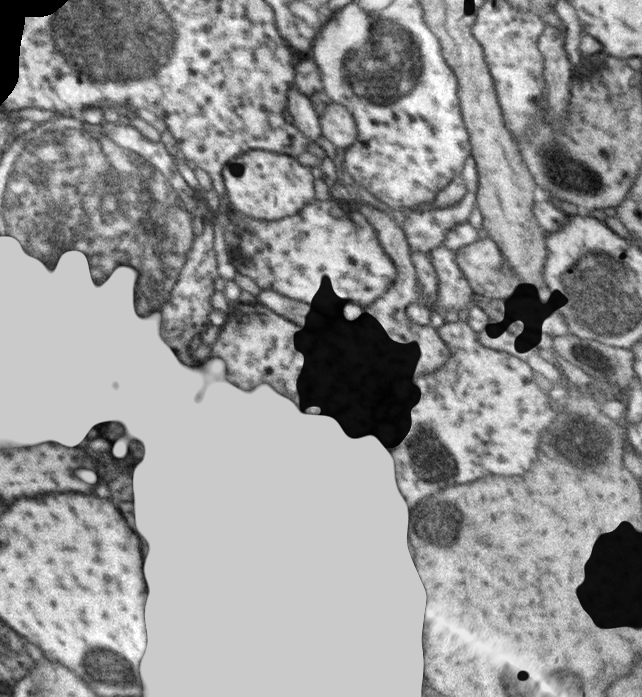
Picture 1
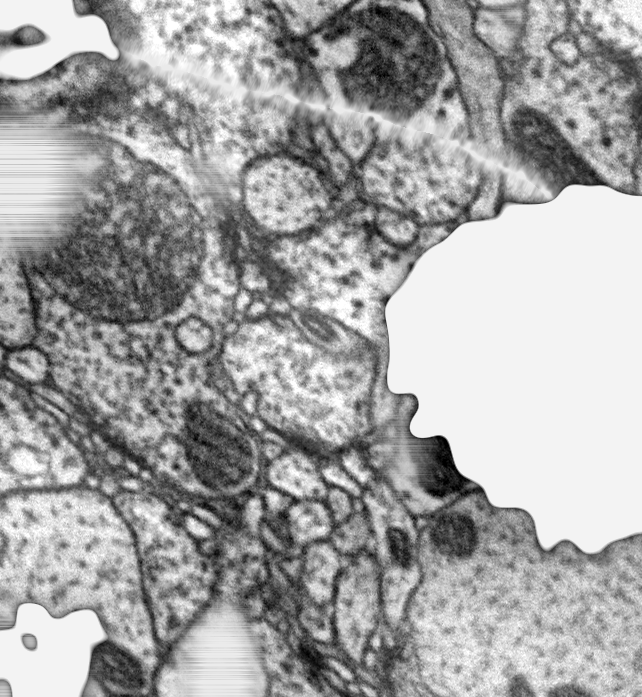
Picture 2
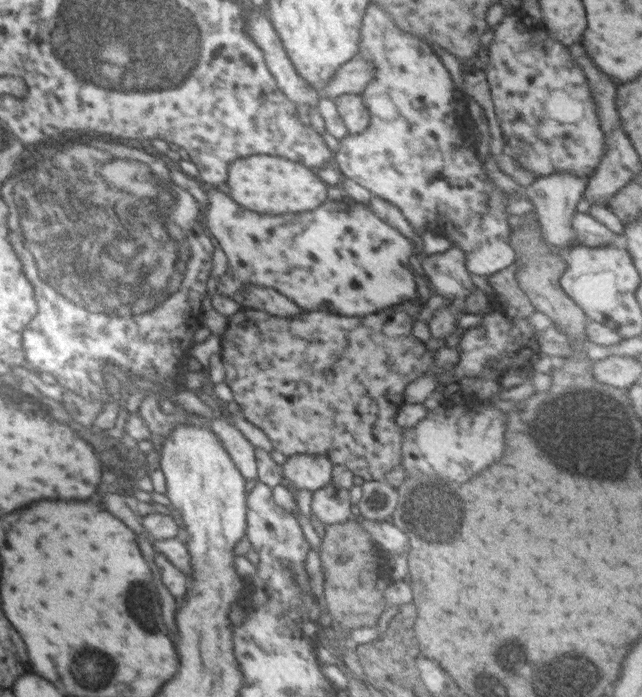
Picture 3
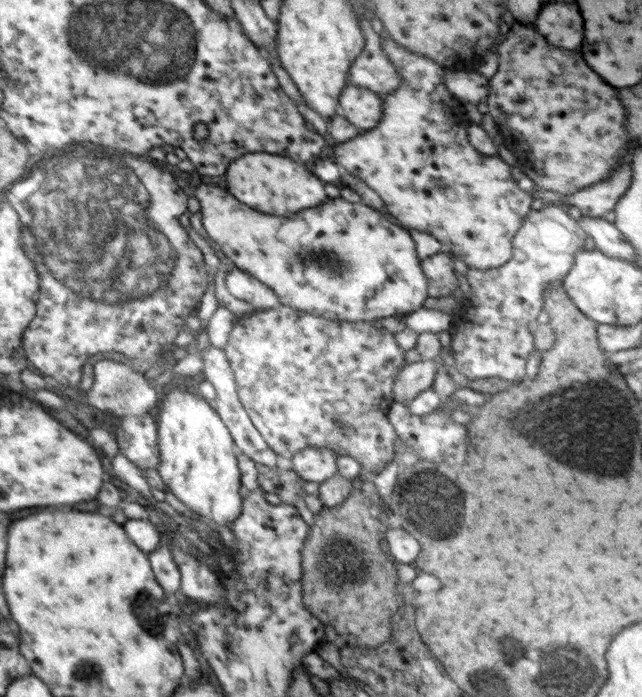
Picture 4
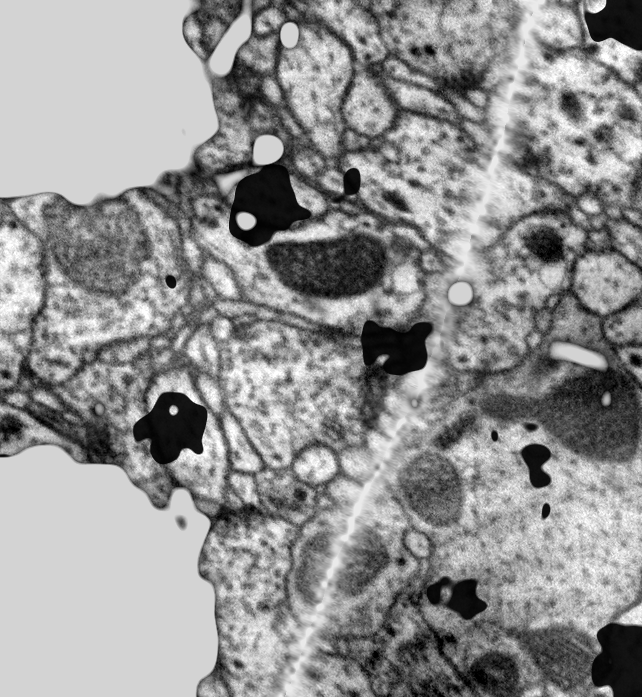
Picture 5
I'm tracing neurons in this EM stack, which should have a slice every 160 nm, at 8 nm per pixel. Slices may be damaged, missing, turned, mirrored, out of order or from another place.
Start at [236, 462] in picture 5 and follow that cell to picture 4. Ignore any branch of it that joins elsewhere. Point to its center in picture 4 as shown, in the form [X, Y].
[217, 370]

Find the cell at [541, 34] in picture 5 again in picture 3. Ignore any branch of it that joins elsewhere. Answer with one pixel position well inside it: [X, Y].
[563, 14]

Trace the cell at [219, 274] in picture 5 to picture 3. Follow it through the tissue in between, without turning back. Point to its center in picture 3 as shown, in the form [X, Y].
[259, 298]

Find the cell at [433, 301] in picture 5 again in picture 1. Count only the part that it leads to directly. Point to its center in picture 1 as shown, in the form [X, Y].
[488, 273]

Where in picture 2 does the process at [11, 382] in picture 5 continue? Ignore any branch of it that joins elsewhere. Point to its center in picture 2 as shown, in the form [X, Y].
[7, 310]

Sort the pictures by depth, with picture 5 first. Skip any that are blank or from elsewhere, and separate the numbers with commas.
5, 4, 3, 1, 2

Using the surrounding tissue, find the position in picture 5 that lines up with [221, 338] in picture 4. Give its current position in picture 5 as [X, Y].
[218, 347]

